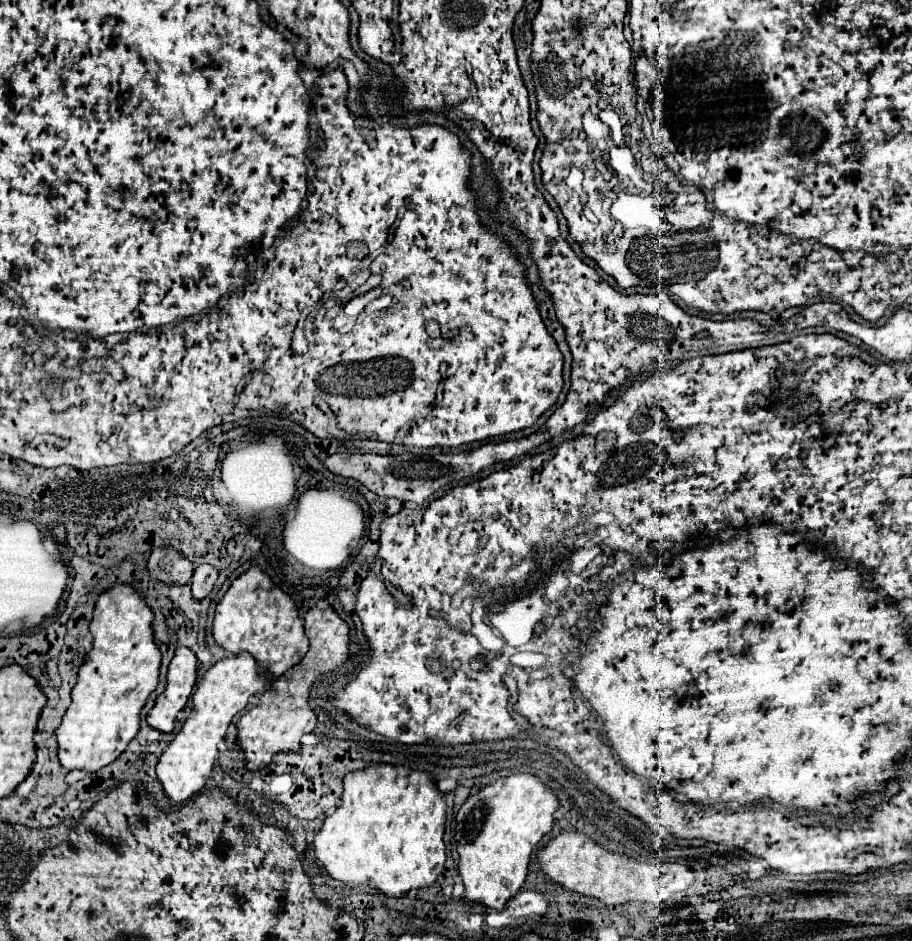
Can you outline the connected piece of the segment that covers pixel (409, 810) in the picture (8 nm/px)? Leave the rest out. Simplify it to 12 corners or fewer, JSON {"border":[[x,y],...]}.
{"border":[[428,772],[344,776],[314,836],[326,872],[388,896],[444,870]]}

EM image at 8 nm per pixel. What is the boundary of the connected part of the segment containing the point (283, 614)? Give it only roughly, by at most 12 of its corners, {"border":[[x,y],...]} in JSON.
{"border":[[258,566],[218,602],[214,640],[270,678],[310,646],[296,602]]}

